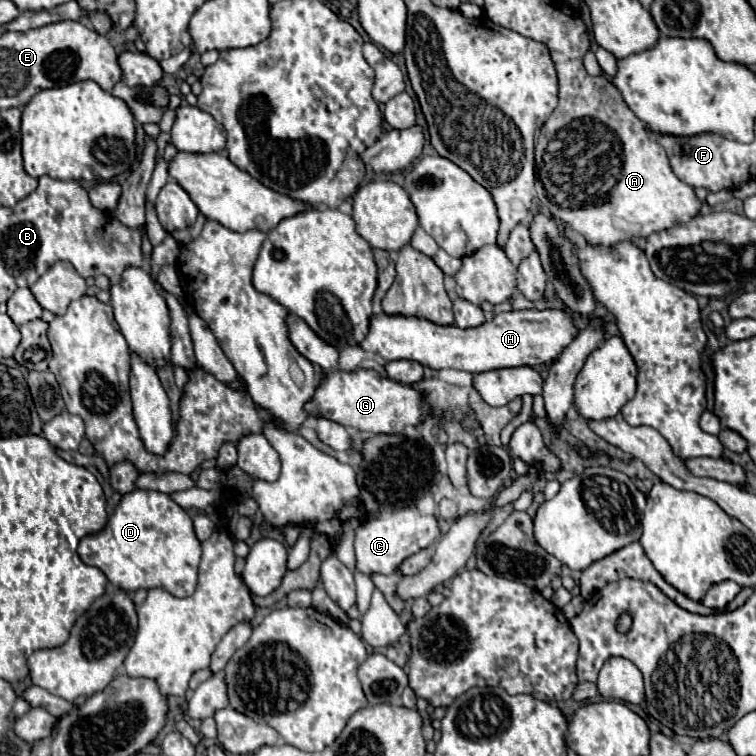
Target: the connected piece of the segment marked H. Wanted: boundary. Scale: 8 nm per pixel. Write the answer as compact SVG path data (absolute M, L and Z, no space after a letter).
M523 309L499 313L473 329L459 329L455 325L435 325L427 319L403 315L373 315L369 335L361 343L363 349L375 351L387 361L415 359L431 369L459 369L469 373L483 373L507 367L535 367L553 363L565 347L579 335L571 313L565 309Z

